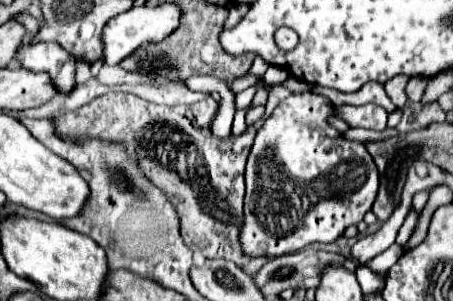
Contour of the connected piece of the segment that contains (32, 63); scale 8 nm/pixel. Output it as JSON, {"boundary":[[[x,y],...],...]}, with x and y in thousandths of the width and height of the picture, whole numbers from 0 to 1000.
{"boundary":[[[117,140],[51,146],[38,173],[38,206],[68,239],[104,239],[121,286],[148,312],[166,286],[166,186]]]}

